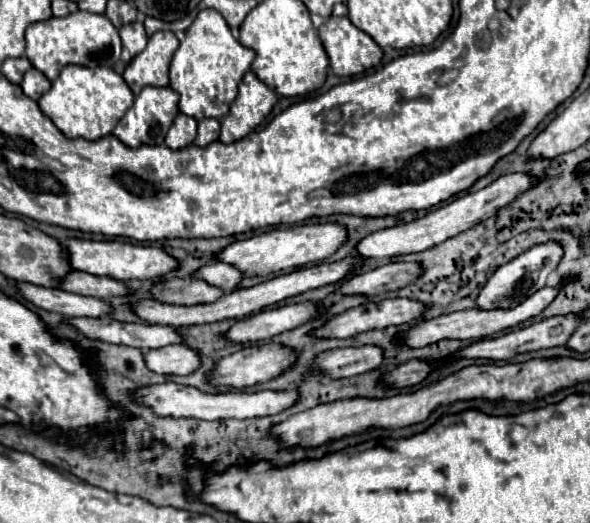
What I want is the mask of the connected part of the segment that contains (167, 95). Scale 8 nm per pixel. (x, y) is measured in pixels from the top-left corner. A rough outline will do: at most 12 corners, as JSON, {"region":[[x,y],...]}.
{"region":[[145,87],[113,135],[163,145],[179,113],[171,87]]}

